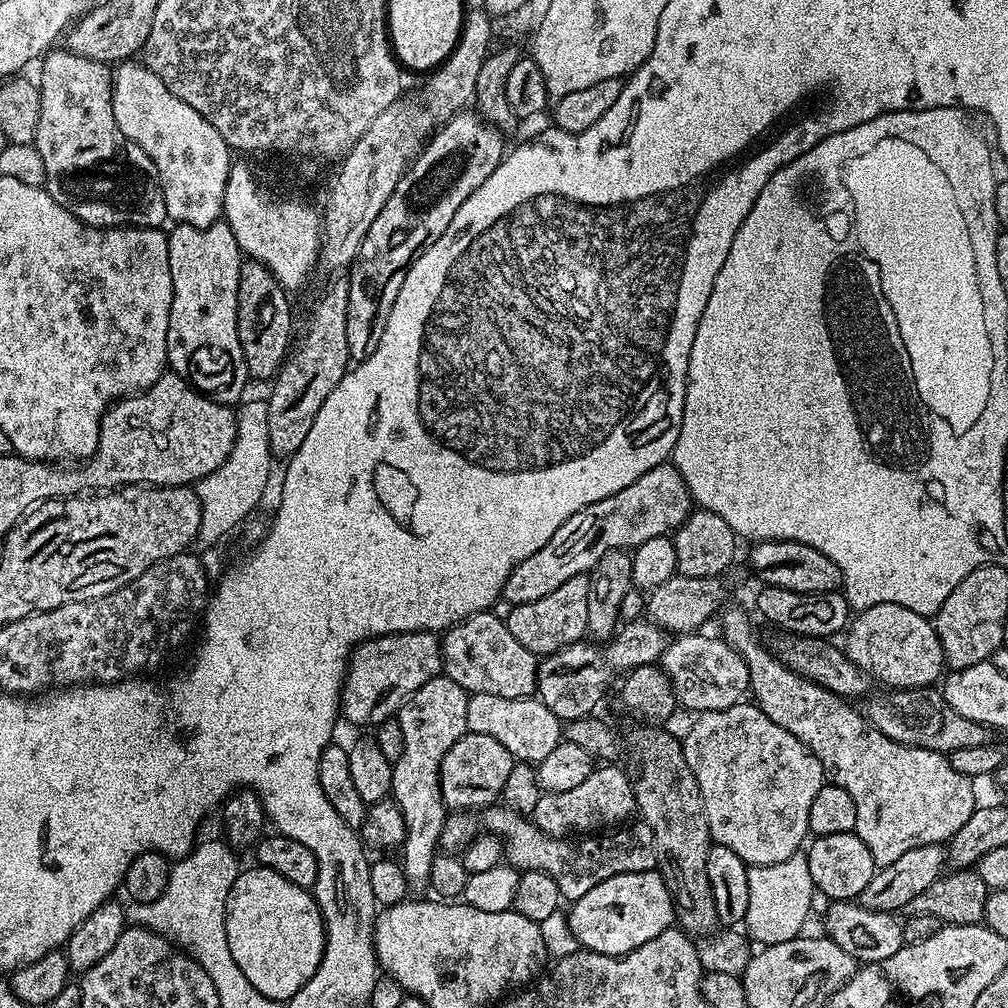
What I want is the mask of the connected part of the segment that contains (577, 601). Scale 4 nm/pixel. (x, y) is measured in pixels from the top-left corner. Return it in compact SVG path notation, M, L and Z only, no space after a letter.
M587 575L566 578L558 590L550 590L546 598L538 598L538 602L526 602L515 605L506 616L510 634L537 656L543 658L552 652L562 650L571 644L581 643L585 639L588 623L586 622L586 606L590 602L590 582Z

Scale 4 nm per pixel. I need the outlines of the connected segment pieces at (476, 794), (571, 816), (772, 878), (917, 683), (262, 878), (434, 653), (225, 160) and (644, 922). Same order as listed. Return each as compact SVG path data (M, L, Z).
M465 732L450 750L446 750L446 758L442 758L440 785L445 808L456 814L468 814L473 811L471 808L484 810L495 805L501 799L513 763L510 750L506 750L502 742L487 734Z
M620 766L593 767L590 778L584 779L579 786L574 786L574 790L544 792L538 798L538 806L534 806L530 813L532 823L538 825L547 836L561 838L573 834L592 834L595 833L592 832L595 828L611 829L623 825L629 819L627 816L636 812L636 795L629 773L627 776L622 769L616 767Z
M803 851L795 852L793 856L786 858L786 862L749 867L748 881L750 882L750 906L746 906L742 924L747 935L757 945L790 942L805 931L804 923L807 922L808 911L812 908L814 889L808 858Z
M894 602L861 608L857 616L860 617L857 620L855 617L846 629L842 647L850 662L871 676L873 681L880 683L881 680L892 690L907 690L935 685L945 675L942 642L929 617L914 614L914 610L906 610L906 606Z
M259 866L245 867L240 877L230 886L230 894L224 903L226 914L226 942L230 946L230 954L234 954L234 962L238 962L238 970L246 974L246 982L258 990L258 994L266 994L266 998L274 998L281 1002L291 1000L318 970L324 953L324 919L316 904L316 897L302 886L294 886L282 874L274 874L274 870Z
M391 632L389 636L376 636L373 640L361 640L352 650L348 671L344 674L344 686L340 690L340 711L343 719L352 724L375 726L393 719L430 678L441 675L444 660L440 657L441 637L435 632Z
M120 62L115 65L112 78L112 105L114 106L114 122L118 122L118 130L126 134L128 140L133 140L154 162L159 171L159 182L163 197L166 198L166 208L169 219L173 223L192 225L195 228L205 228L217 223L223 215L226 182L229 180L229 170L232 165L232 150L228 143L194 110L194 106L186 106L182 98L178 98L154 74L140 62Z
M659 871L623 872L598 882L594 890L586 890L582 898L571 901L567 909L568 925L581 949L607 956L625 956L630 950L658 938L673 927L676 911L672 895Z

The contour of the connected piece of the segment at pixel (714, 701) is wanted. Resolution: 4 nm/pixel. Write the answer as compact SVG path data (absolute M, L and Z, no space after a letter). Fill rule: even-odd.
M680 634L669 643L662 657L662 667L670 678L681 709L689 708L692 714L717 712L741 703L740 696L749 691L750 674L743 658L727 640L705 634Z

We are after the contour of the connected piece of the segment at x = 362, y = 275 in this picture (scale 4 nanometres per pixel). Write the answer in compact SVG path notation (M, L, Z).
M475 111L457 112L439 127L413 159L386 206L382 206L382 214L378 214L370 230L366 230L366 238L351 265L352 276L347 277L350 306L346 314L346 342L353 361L370 358L370 354L378 350L382 330L386 330L386 318L390 318L394 298L398 298L398 290L402 290L408 267L442 238L446 226L450 226L454 214L458 214L458 206L494 174L506 155L505 133Z

